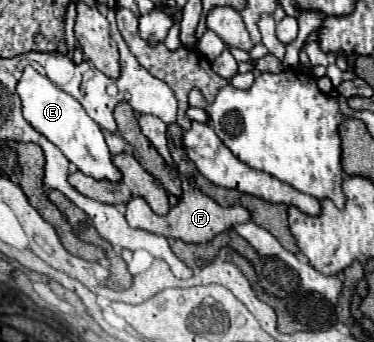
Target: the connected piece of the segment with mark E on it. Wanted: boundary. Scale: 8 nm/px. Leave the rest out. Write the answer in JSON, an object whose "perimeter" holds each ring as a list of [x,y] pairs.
{"perimeter":[[[31,65],[25,67],[25,71],[17,83],[17,93],[23,101],[23,117],[41,135],[45,135],[51,143],[55,143],[63,151],[63,155],[73,165],[77,165],[79,171],[83,171],[85,175],[91,175],[95,179],[121,181],[121,171],[111,163],[111,153],[105,143],[101,127],[87,115],[87,111],[75,97],[61,91],[45,75],[39,75]]]}

